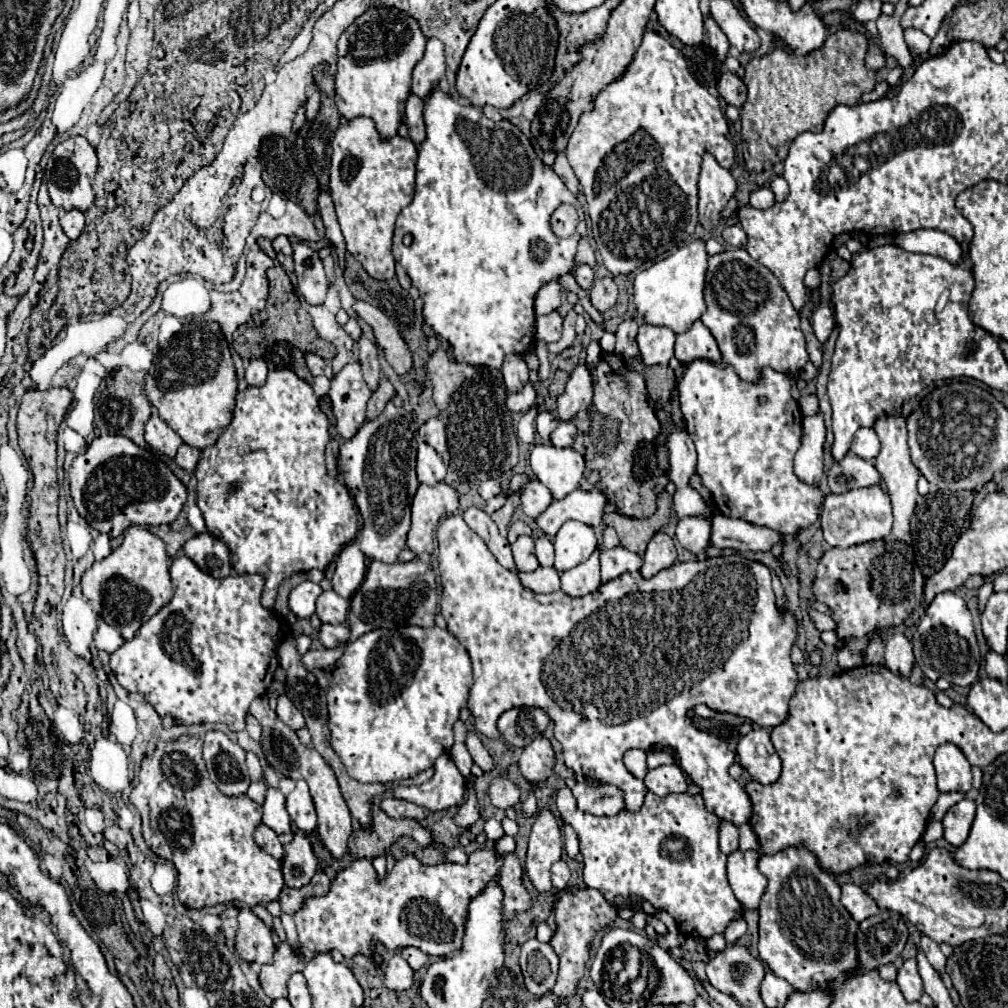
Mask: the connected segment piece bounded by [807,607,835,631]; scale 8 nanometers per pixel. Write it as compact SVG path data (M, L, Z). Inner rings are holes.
M809 607L809 609L807 609L807 613L809 613L809 617L811 617L813 625L815 625L819 631L835 631L835 623L833 623L833 619L831 619L829 615L819 613L819 611L817 611L817 609L813 609L813 607Z

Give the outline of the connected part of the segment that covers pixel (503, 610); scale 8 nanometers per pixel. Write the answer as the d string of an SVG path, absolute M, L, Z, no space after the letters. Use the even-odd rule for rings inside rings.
M449 515L437 529L437 543L439 543L439 571L441 574L442 594L440 599L441 611L443 617L449 625L449 631L457 637L457 641L467 649L469 659L471 659L471 667L473 667L473 685L475 685L475 695L471 691L469 695L469 709L473 713L475 719L475 727L477 731L481 731L483 735L497 739L497 719L503 711L513 709L513 707L539 707L543 709L555 723L555 733L557 733L557 741L561 743L563 749L563 759L565 765L571 767L577 775L585 775L589 779L595 779L601 785L615 785L623 791L623 799L625 799L625 811L639 811L647 793L647 788L643 780L640 780L630 774L625 765L623 765L623 755L629 749L643 749L643 751L651 751L655 745L663 747L663 749L671 749L677 755L679 767L687 773L687 777L697 783L701 787L701 797L705 799L705 807L715 813L717 817L731 821L733 825L743 825L749 821L751 817L751 803L749 797L745 793L745 789L727 773L729 765L735 761L735 753L728 749L727 741L714 733L706 732L697 729L691 719L687 717L687 711L691 707L695 707L697 703L705 703L709 709L720 713L735 713L739 717L747 717L751 719L755 725L759 727L777 727L787 719L787 701L791 699L795 687L797 687L797 671L789 659L789 651L791 645L795 643L795 619L793 615L785 613L781 615L777 611L775 605L775 595L771 589L771 573L763 563L745 559L741 555L727 555L727 557L707 557L703 561L687 561L687 563L673 563L669 569L659 571L655 577L651 579L643 579L641 573L623 573L617 579L603 583L597 591L581 597L581 599L573 599L569 595L565 595L563 591L553 591L547 595L541 593L533 593L531 589L523 587L523 583L519 581L515 571L505 569L489 551L489 547L483 543L483 539L469 529L469 525L465 523L465 519L461 515ZM579 653L583 657L585 663L585 679L581 679L579 673Z

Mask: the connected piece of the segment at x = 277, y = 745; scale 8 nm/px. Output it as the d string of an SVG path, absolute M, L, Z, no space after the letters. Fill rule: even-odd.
M257 697L253 703L251 703L251 709L249 709L255 719L259 721L261 725L261 747L263 747L263 753L265 753L265 759L269 763L269 767L273 767L279 775L283 777L289 777L289 779L305 779L307 785L309 785L309 791L311 791L311 797L313 797L313 803L317 807L317 819L319 819L319 827L317 827L317 833L323 841L323 845L329 849L329 853L333 857L343 857L347 853L347 839L351 835L351 815L349 815L349 809L347 809L347 803L339 791L339 783L337 783L337 777L333 773L333 769L325 763L325 759L313 749L313 747L305 747L299 737L295 735L295 731L285 725L275 711L269 709L267 705L267 697Z

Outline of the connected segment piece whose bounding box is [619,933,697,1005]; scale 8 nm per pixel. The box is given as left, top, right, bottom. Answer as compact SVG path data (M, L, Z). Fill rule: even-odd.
M631 933L631 939L623 939L619 943L627 943L627 941L633 943L633 947L641 947L641 951L645 951L645 955L649 955L649 959L657 963L657 971L661 971L661 987L653 991L653 999L649 999L649 1005L651 1003L663 1003L663 1005L679 1005L679 1003L693 1005L695 1003L695 997L697 997L695 981L679 961L675 961L659 945L645 939L641 941L637 933Z

